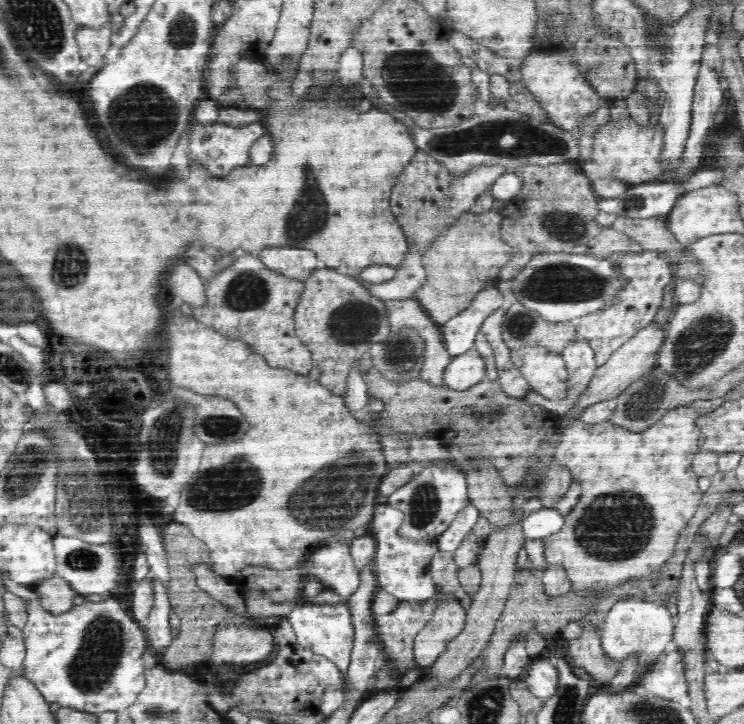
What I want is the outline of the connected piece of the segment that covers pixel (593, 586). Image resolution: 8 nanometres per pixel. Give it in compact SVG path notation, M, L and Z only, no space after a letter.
M720 397L680 405L669 410L660 422L640 434L628 432L609 421L590 425L581 421L564 421L562 418L562 422L567 422L567 428L555 448L552 460L572 473L573 478L580 483L582 496L565 515L562 528L542 539L546 563L544 571L550 566L562 565L574 592L611 589L626 581L660 572L662 566L666 566L666 561L671 559L677 536L695 515L702 497L702 490L697 483L699 476L692 468L694 455L701 450L698 447L700 436L703 436L696 426L696 418L714 412L724 403L726 399Z

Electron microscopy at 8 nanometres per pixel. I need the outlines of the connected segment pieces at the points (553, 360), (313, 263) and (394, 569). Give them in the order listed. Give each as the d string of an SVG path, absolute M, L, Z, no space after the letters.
M528 345L520 350L511 350L510 359L525 376L532 391L548 400L562 400L568 396L568 371L563 356L558 352L551 352L542 345Z
M264 247L258 255L268 268L300 281L304 281L311 271L320 266L312 251L298 247Z
M388 502L378 504L374 509L370 531L377 540L374 556L375 574L379 586L401 602L422 604L436 593L436 585L430 576L429 567L435 552L439 550L434 539L408 539L400 537L400 524L404 522L404 513L392 507Z

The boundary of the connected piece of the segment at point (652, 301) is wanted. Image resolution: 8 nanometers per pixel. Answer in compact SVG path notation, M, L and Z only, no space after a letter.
M644 249L640 254L626 251L611 254L607 258L610 262L613 262L613 266L617 268L617 272L627 280L625 282L626 286L618 291L614 302L610 302L608 306L604 306L604 308L600 309L600 312L594 312L594 314L580 317L580 325L577 327L578 334L584 336L584 339L588 341L588 345L591 346L592 351L595 353L597 366L604 366L604 364L610 360L610 356L612 356L616 350L620 349L620 346L627 340L630 340L630 338L636 335L642 328L649 326L654 321L659 307L663 306L664 290L674 282L674 272L670 269L668 257L664 257L662 254L664 254L664 252L658 253L658 251Z

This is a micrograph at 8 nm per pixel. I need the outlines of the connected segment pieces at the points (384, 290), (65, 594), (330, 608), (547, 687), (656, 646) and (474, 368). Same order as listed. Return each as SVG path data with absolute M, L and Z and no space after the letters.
M412 249L406 251L404 260L401 265L395 270L395 277L389 280L388 283L380 283L376 286L364 282L358 277L360 281L364 284L364 287L370 291L377 300L384 301L385 303L392 300L413 300L416 299L416 291L420 290L424 286L424 281L426 280L425 271L423 270L422 255L418 251L412 251Z
M52 575L52 578L42 579L33 589L39 594L40 602L44 610L54 614L65 613L72 608L72 601L77 593L64 582L60 576Z
M302 602L291 613L287 614L298 644L308 647L313 653L323 655L346 674L351 661L351 650L354 640L354 625L347 603L312 604Z
M549 655L531 658L527 666L524 682L527 687L538 697L546 702L556 690L559 683L558 671Z
M636 597L620 599L604 615L601 630L601 647L604 653L618 662L628 657L638 657L639 670L643 672L660 660L672 647L675 619L662 604Z
M472 350L452 358L443 372L444 385L452 390L463 391L484 380L486 363L482 356Z

